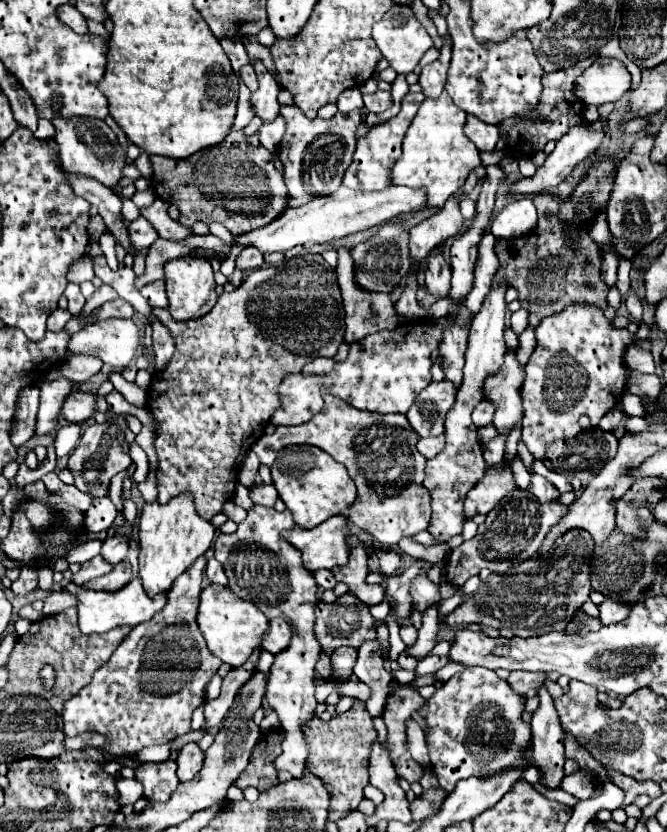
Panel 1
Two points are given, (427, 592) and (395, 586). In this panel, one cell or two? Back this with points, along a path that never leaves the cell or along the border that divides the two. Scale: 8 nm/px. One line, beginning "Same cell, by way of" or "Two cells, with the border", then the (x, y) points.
Two cells, with the border (413, 607), (412, 595), (410, 594), (410, 586), (411, 583), (423, 572), (425, 561)

